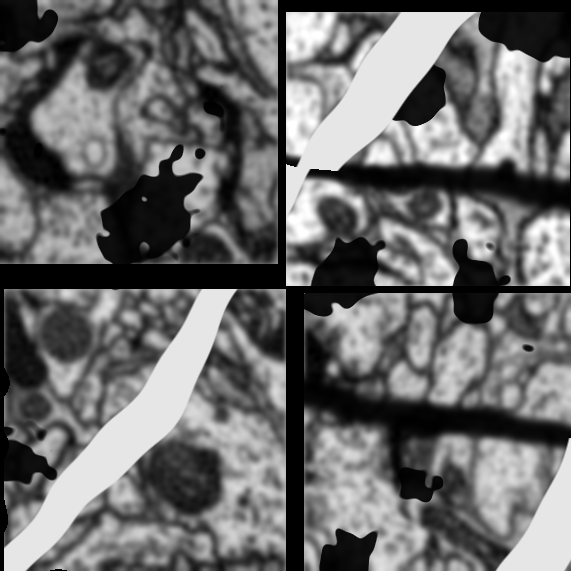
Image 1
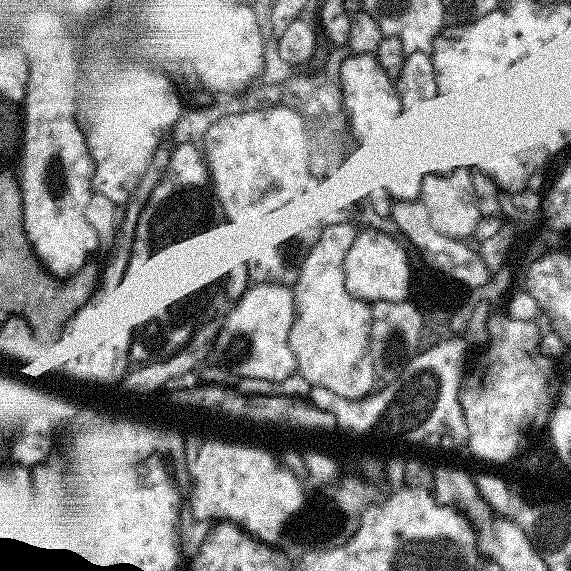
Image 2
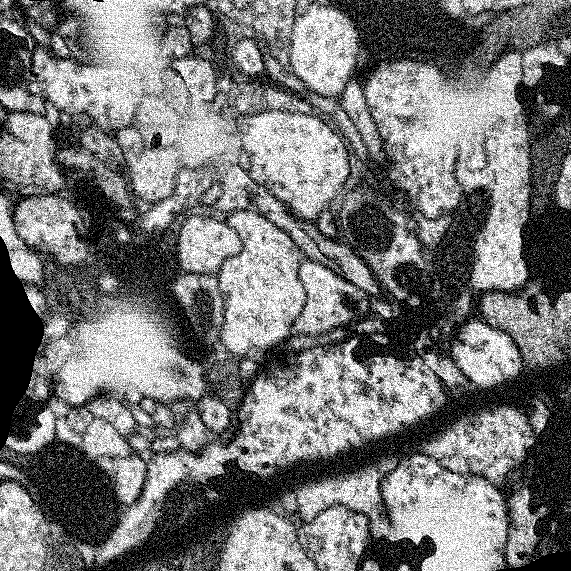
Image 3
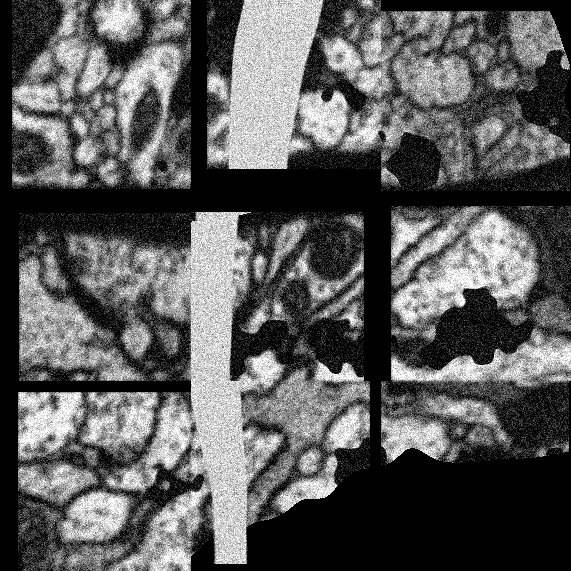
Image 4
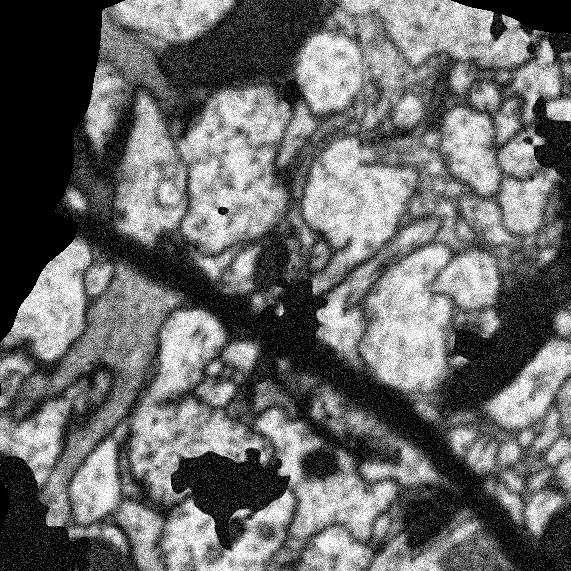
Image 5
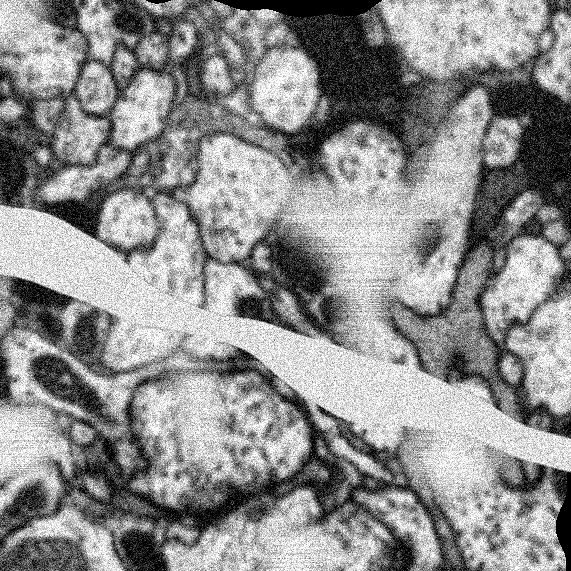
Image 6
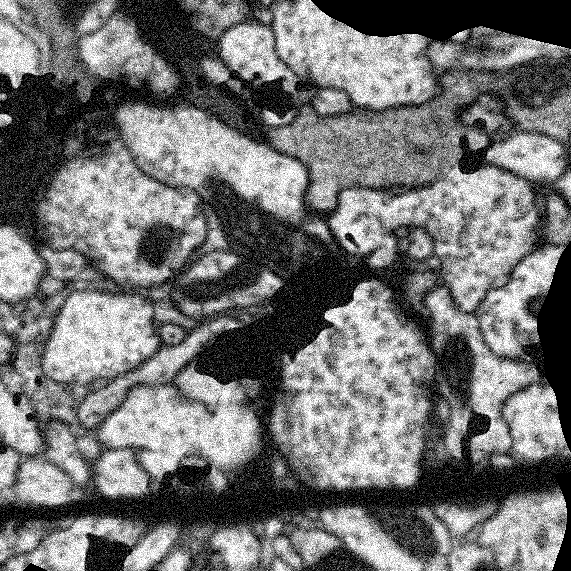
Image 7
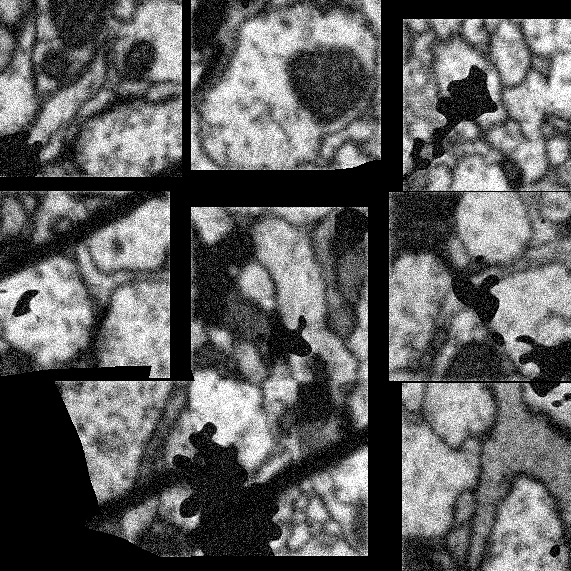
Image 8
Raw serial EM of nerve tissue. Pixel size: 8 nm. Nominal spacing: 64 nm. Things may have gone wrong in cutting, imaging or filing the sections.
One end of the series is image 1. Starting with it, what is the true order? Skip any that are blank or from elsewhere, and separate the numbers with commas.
1, 8, 2, 6, 4, 3, 5, 7

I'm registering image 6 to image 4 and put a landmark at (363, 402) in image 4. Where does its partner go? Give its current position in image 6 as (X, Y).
(477, 291)

